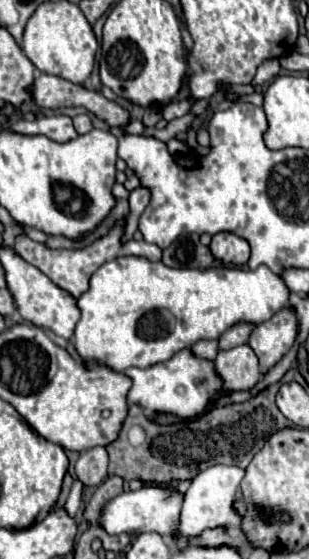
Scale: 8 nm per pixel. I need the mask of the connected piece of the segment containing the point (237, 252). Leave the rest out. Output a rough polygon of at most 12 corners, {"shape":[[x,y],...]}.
{"shape":[[233,232],[215,234],[209,248],[217,260],[245,264],[249,242]]}

